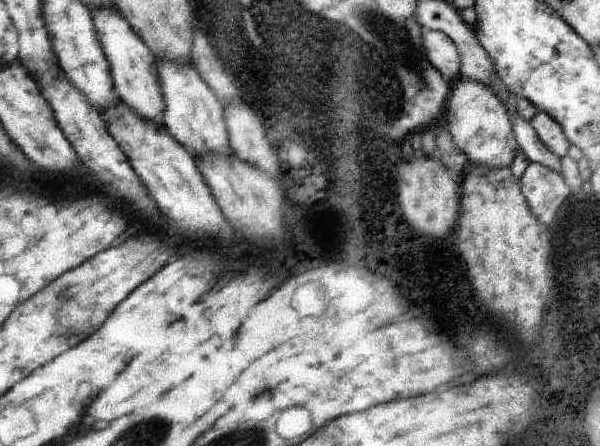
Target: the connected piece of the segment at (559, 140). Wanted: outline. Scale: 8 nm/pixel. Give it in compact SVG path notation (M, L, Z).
M537 112L529 123L548 150L556 153L559 157L568 154L572 144L567 139L567 135L559 121L548 113Z

